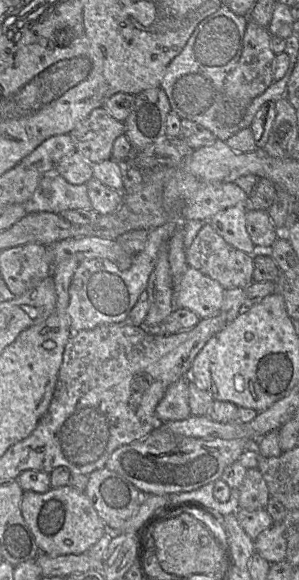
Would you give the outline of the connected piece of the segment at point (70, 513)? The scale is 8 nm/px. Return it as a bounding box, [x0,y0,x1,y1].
[21,486,109,556]

